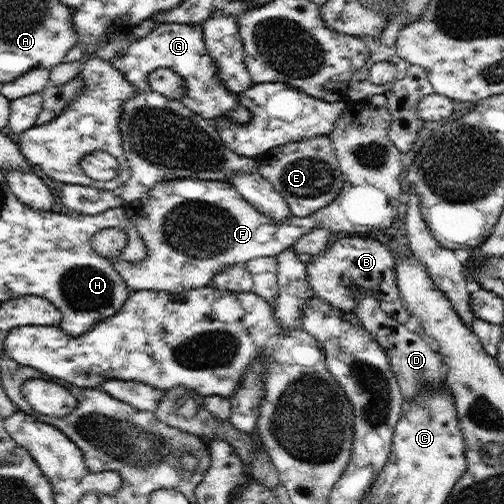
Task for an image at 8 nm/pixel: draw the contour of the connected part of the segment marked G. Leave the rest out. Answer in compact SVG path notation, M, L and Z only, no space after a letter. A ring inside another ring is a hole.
M170 21L158 23L144 38L133 40L129 48L122 52L122 56L114 57L111 62L128 82L143 92L151 89L148 76L154 70L162 68L174 70L184 82L185 94L179 101L204 120L213 121L239 105L239 96L231 94L225 88L218 74L216 62L208 56L202 23L178 24Z

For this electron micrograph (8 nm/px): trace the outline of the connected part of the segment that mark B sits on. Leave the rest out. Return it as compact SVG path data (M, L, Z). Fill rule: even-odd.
M345 236L329 245L325 252L305 259L308 284L314 290L314 295L335 309L341 312L356 309L357 294L354 286L358 284L364 290L363 294L373 297L379 303L380 309L398 324L405 324L410 318L402 305L396 285L396 258L386 244L363 236Z

